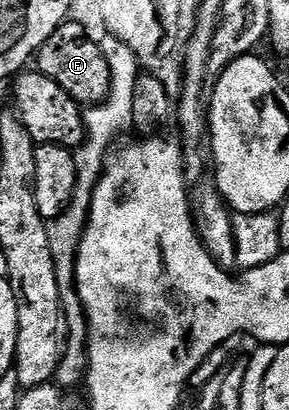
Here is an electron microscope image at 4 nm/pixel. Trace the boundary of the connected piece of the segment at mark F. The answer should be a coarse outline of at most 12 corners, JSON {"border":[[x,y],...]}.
{"border":[[63,22],[36,68],[82,106],[102,103],[110,72],[99,45]]}

